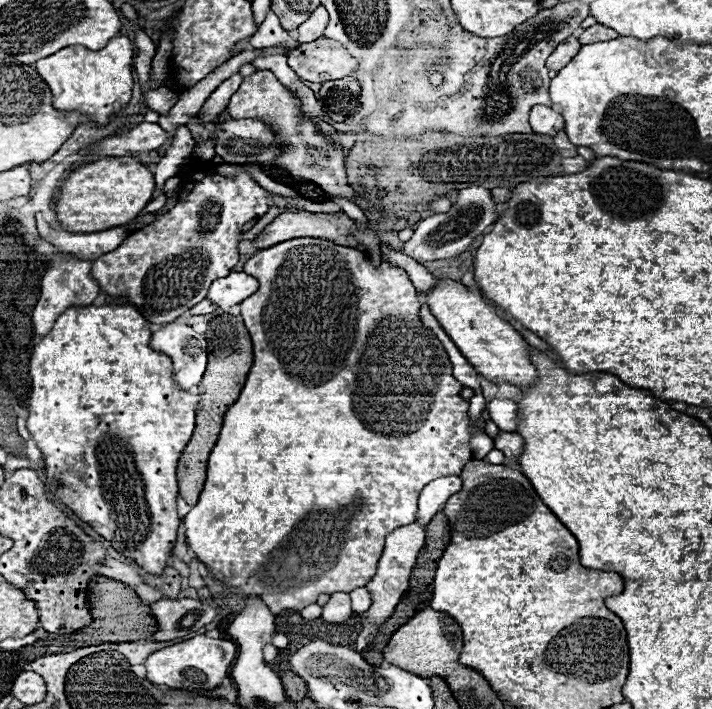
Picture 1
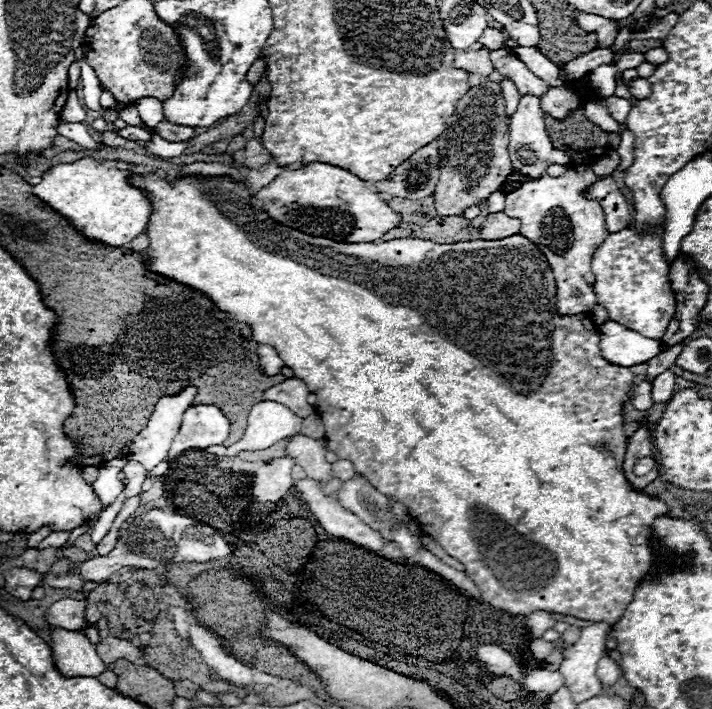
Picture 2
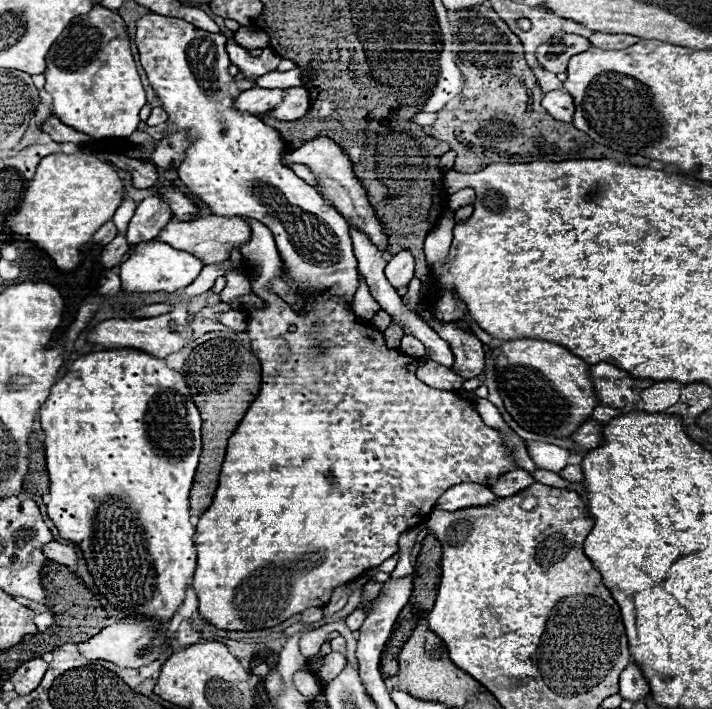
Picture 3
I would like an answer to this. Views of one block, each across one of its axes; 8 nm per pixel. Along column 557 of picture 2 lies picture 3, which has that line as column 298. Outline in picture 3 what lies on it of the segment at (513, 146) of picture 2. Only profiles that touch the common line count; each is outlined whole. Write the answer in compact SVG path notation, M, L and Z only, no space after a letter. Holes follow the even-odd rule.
M318 136L312 138L308 142L302 144L302 148L294 150L292 154L286 156L288 162L292 164L304 164L310 168L310 172L316 176L316 182L320 186L320 196L324 200L328 200L334 208L338 208L338 212L358 230L362 230L364 234L368 234L368 238L374 242L374 246L378 246L378 250L384 252L384 258L390 260L392 256L388 256L388 236L384 234L384 226L378 222L374 208L370 206L368 198L366 198L366 190L360 186L358 178L354 176L352 170L352 162L348 158L348 154L344 154L344 150L330 138L326 136Z

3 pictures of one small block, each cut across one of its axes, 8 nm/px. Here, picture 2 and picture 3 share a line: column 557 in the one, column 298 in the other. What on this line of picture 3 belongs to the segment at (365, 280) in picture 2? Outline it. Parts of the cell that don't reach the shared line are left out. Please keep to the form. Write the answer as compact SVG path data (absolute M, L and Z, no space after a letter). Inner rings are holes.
M246 220L246 222L252 228L252 238L240 248L240 254L244 258L244 264L248 264L248 270L250 270L252 294L262 298L264 306L262 308L244 306L242 310L248 316L246 332L252 342L252 352L260 358L260 364L262 364L262 386L260 386L260 394L250 404L248 412L244 414L238 428L234 430L234 434L228 440L226 460L220 470L216 496L214 496L210 508L200 516L200 522L196 526L194 542L198 544L196 546L198 566L196 566L196 574L192 578L192 586L198 592L198 598L200 598L198 612L204 620L208 620L210 624L214 624L220 630L252 632L252 630L264 630L268 626L282 624L290 616L300 614L310 606L328 604L330 594L336 586L346 584L352 578L358 578L362 572L380 566L384 560L388 560L392 554L396 554L400 534L404 530L408 530L410 526L424 522L426 516L432 512L436 500L450 486L464 484L464 482L492 486L498 476L514 470L516 464L508 456L502 436L482 422L482 418L474 410L472 400L464 400L464 398L460 398L460 394L456 394L452 390L438 390L438 388L426 386L422 380L418 380L418 376L416 376L416 370L420 366L418 360L402 354L400 350L390 350L386 346L384 334L378 332L374 326L360 322L344 298L330 296L326 290L320 290L316 294L310 294L304 300L306 314L298 314L288 302L284 302L278 294L274 294L270 290L270 282L274 278L288 280L286 270L282 266L282 258L276 250L274 236L262 222L256 222L256 220Z

